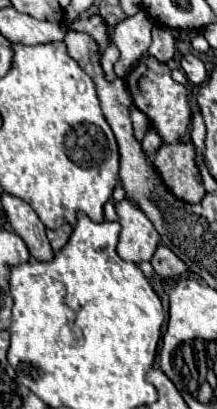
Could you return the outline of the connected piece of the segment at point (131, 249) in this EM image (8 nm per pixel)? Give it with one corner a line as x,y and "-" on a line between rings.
122,199
114,207
118,213
118,221
122,225
116,253
124,261
132,261
132,263
150,261
160,241
158,231
134,201

